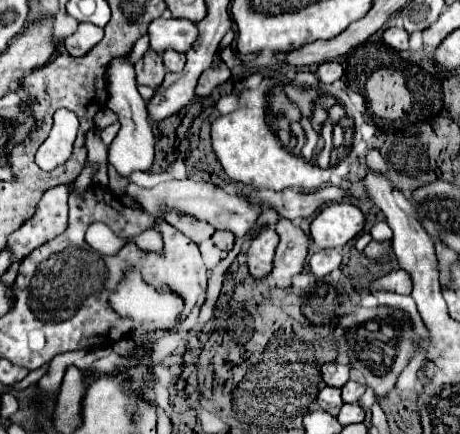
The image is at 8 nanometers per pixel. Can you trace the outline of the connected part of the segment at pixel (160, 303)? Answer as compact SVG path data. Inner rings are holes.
M129 272L125 280L117 286L109 298L111 306L121 314L137 320L141 326L137 330L171 330L173 320L181 312L181 298L175 294L159 294L155 288L145 284L137 272Z

